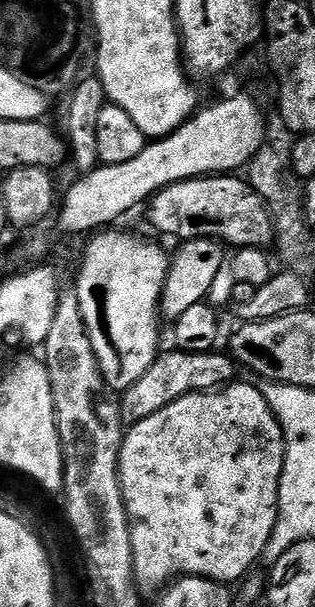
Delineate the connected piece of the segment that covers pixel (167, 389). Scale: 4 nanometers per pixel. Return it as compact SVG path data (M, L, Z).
M175 348L166 350L157 353L154 364L150 364L150 368L146 368L146 372L138 376L138 380L134 380L134 384L130 384L128 390L123 391L118 405L120 417L125 423L131 424L142 420L187 394L203 394L209 390L219 390L221 386L229 385L237 377L237 363L227 353L191 354Z

